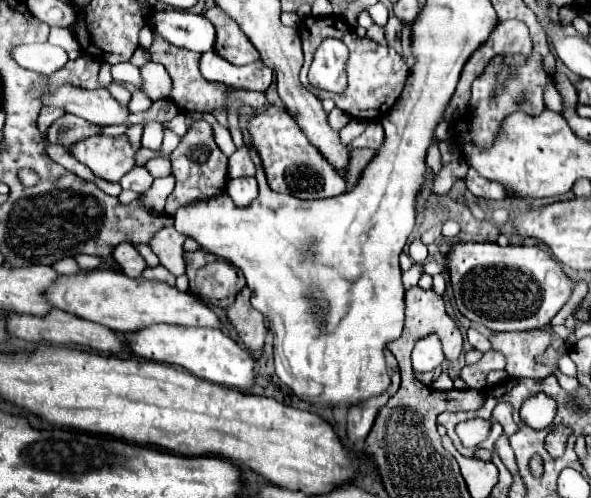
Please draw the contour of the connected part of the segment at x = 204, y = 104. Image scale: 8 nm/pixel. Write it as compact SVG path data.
M155 36L155 46L151 46L151 62L159 62L167 68L171 80L173 80L173 88L171 88L171 96L169 98L175 102L175 106L179 108L179 112L211 112L215 108L225 108L227 106L227 96L229 96L229 88L225 84L219 82L209 82L201 76L199 72L199 60L201 54L191 52L187 48L177 48L171 44L165 44L159 36Z

